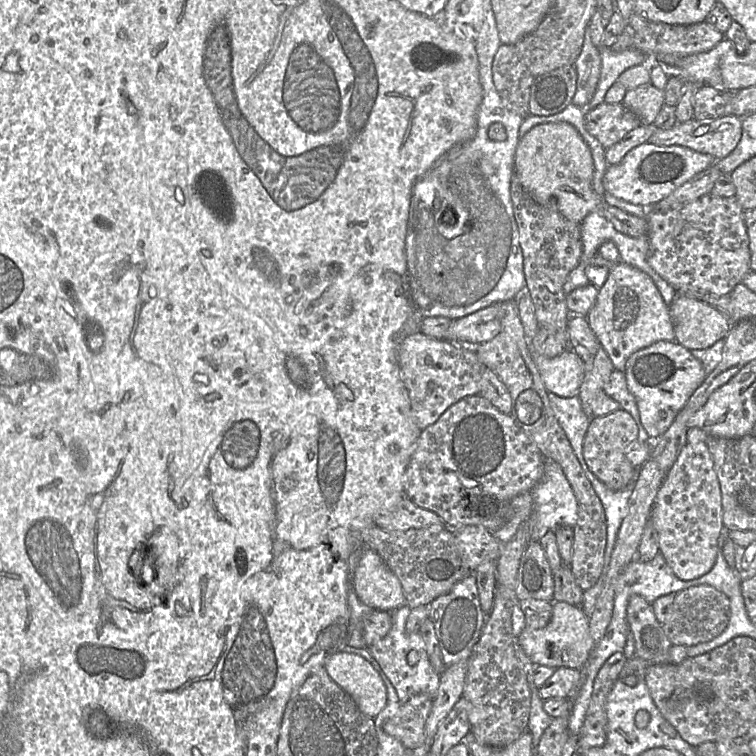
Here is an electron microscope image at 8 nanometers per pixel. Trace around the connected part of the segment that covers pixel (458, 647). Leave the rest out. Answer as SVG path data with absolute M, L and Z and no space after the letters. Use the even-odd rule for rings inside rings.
M474 573L458 581L448 593L438 596L428 605L428 618L433 622L445 667L469 658L486 617L480 606Z

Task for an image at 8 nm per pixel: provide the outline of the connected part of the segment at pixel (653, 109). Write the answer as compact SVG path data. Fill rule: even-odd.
M652 84L637 87L626 91L622 105L631 110L640 120L640 124L654 125L654 121L665 104L664 91L659 90Z

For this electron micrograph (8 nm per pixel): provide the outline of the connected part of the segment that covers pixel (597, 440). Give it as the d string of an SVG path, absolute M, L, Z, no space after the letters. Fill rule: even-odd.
M620 409L601 417L592 417L583 442L583 456L593 474L613 490L635 483L637 472L627 459L629 446L638 439L638 427L633 417Z

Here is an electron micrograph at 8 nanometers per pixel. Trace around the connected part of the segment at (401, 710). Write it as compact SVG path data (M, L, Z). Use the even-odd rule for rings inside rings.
M424 693L400 702L396 713L383 723L383 730L398 739L411 751L425 742L425 723L432 708L433 699Z

